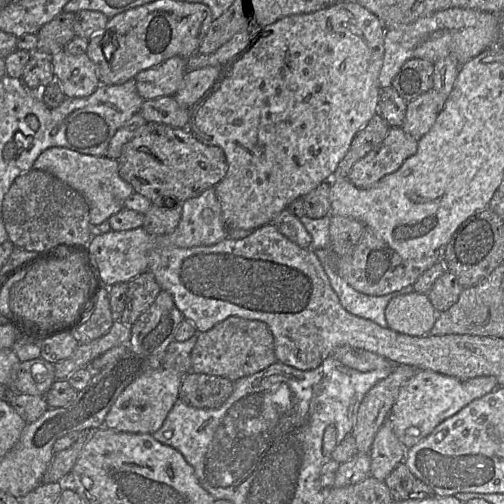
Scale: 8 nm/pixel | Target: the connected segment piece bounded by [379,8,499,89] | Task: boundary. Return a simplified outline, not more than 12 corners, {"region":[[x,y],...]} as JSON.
{"region":[[450,8],[387,27],[380,87],[404,63],[498,46],[497,13]]}

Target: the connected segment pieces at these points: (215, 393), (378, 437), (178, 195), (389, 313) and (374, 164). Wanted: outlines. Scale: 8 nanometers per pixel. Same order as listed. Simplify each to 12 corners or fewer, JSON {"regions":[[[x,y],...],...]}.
{"regions":[[[189,372],[180,398],[200,409],[216,409],[234,382]],[[389,419],[370,449],[370,476],[384,481],[407,448]],[[147,123],[119,176],[153,205],[175,207],[227,173],[218,146]],[[427,294],[391,299],[392,331],[423,336],[439,313]],[[402,127],[353,165],[349,181],[373,187],[416,153]]]}

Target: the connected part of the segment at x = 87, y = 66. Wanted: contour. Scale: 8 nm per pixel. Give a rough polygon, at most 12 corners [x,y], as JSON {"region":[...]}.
{"region":[[84,54],[51,56],[54,80],[66,98],[90,96],[100,85]]}

